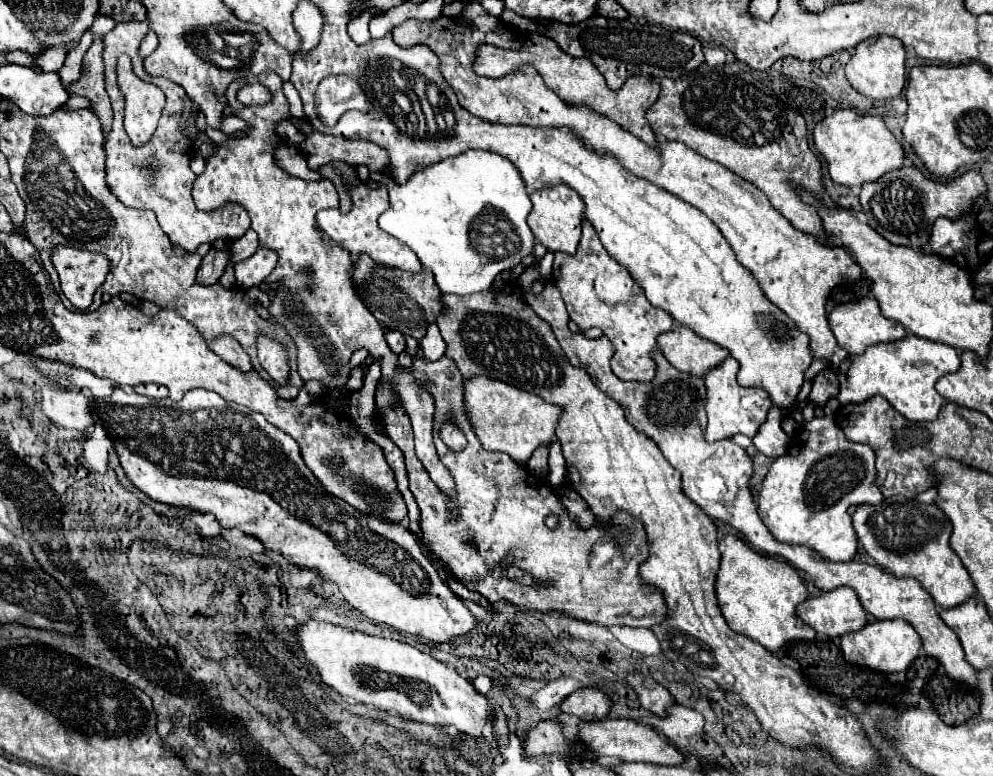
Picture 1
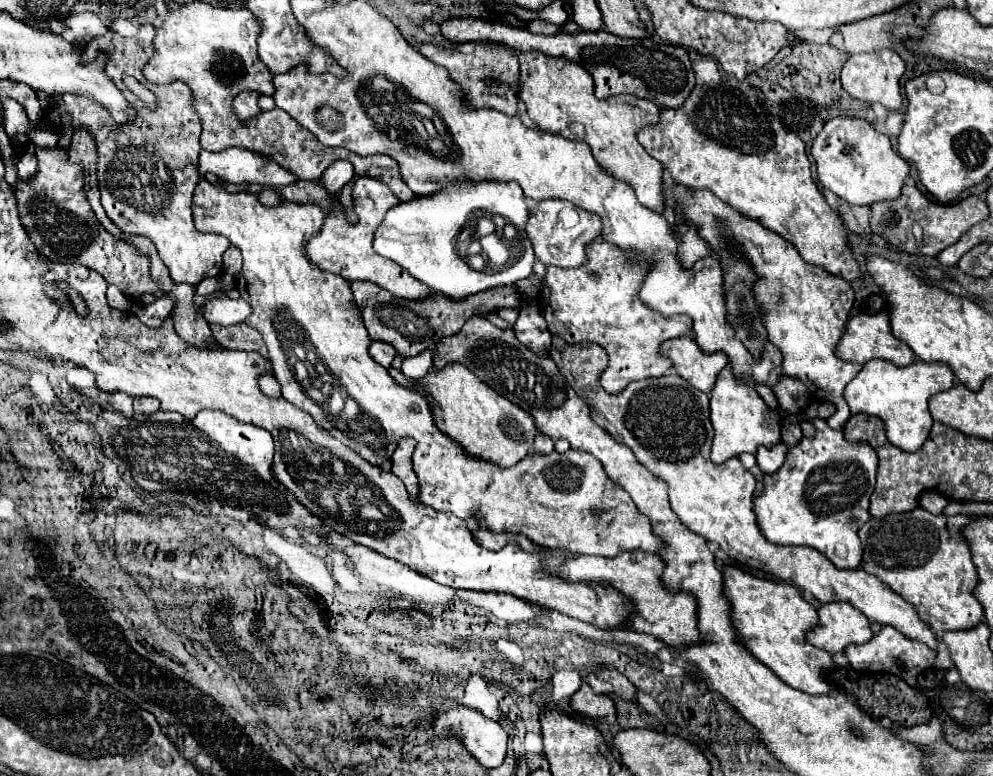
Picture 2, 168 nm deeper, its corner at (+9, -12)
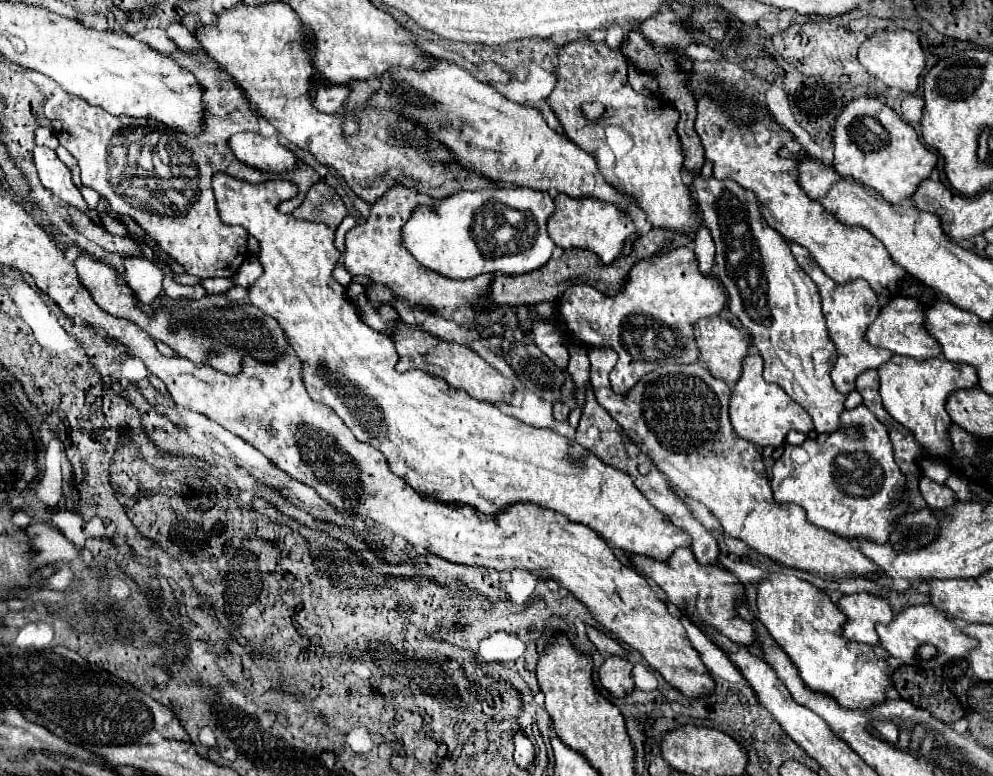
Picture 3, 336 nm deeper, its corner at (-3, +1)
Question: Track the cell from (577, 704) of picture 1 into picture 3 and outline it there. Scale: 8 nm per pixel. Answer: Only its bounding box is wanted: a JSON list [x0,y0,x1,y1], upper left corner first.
[599,655,635,697]

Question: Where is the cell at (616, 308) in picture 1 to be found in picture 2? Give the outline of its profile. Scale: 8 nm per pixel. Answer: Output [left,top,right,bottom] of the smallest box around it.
[539,240,689,394]

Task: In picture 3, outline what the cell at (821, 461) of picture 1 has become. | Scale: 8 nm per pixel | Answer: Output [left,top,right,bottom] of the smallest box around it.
[773,405,911,543]

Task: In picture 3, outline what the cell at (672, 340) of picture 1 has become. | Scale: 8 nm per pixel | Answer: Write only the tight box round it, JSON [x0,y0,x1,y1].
[695,315,751,385]

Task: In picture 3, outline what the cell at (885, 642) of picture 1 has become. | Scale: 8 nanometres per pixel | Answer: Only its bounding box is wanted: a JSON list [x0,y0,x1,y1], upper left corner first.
[877,605,977,669]

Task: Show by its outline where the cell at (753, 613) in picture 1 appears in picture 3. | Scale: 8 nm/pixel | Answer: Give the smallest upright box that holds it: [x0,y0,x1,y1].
[757,573,891,711]

